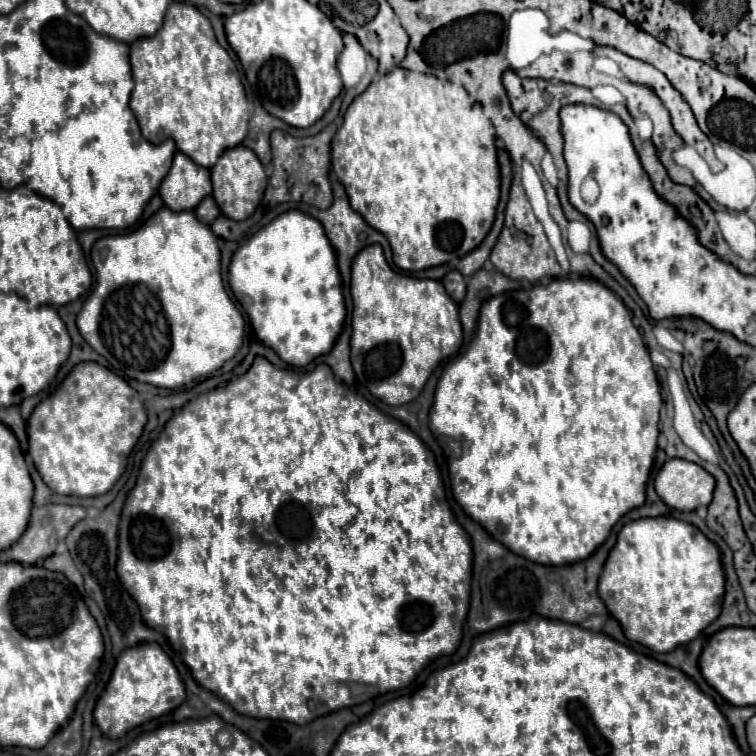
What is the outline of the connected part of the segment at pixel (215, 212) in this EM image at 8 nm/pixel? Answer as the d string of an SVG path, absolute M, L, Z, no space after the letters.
M206 196L206 198L196 206L194 214L196 214L196 218L198 218L200 222L204 222L204 224L212 224L212 222L220 216L220 210L218 210L214 198L212 198L212 196Z

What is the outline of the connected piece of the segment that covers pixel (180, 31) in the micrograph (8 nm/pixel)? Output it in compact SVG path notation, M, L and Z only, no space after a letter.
M172 2L156 36L142 38L130 44L130 64L134 76L130 108L138 118L142 136L148 142L162 144L166 138L172 138L180 152L190 156L200 166L212 168L224 150L234 148L244 140L248 132L248 112L238 68L230 54L214 38L210 20L202 12L198 12L196 6Z

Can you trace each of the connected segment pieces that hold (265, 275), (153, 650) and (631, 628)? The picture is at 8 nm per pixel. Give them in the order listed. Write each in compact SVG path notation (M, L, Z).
M290 210L274 218L268 226L256 232L244 246L240 246L228 268L228 282L236 300L246 310L256 336L272 348L286 364L308 366L322 354L328 354L342 332L346 320L346 302L342 296L342 280L336 264L336 252L322 230L322 224L300 212Z
M154 642L126 648L112 672L104 696L94 708L94 722L108 738L120 738L128 730L172 712L184 702L184 684L168 654Z
M672 516L640 518L628 522L612 548L598 584L598 594L604 600L610 614L620 622L628 640L640 642L654 652L672 652L680 644L694 640L708 624L712 624L720 610L724 598L724 568L722 552L710 542L696 526L676 520Z

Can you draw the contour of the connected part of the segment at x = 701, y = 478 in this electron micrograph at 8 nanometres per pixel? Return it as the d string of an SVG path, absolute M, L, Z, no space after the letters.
M672 458L656 476L658 496L676 510L696 510L712 502L716 480L702 466L684 458Z

